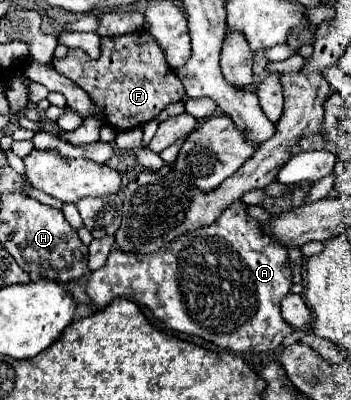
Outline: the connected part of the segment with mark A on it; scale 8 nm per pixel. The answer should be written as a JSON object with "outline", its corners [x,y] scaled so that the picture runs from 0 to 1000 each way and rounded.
{"outline":[[[670,503],[630,533],[630,543],[607,563],[544,578],[447,633],[368,638],[316,628],[305,658],[288,673],[259,678],[242,733],[271,768],[299,768],[328,743],[373,748],[430,773],[436,788],[493,828],[578,843],[670,883],[772,878],[840,828],[823,808],[806,803],[795,778],[795,753],[829,728],[835,703],[818,623],[744,588],[732,558],[732,548],[698,533],[698,513],[687,503]]]}

